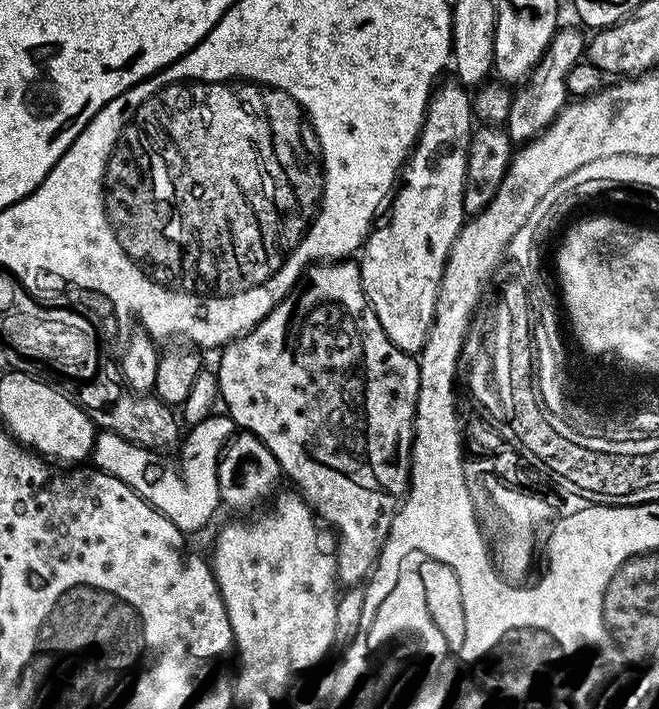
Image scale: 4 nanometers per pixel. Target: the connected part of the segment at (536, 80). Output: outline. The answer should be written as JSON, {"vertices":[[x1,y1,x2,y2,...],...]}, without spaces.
{"vertices":[[561,27,552,36,548,49,528,75,527,81,515,89,510,106,510,114,506,121,508,137,512,141,527,142,545,132,554,122,554,118,569,103,570,95,567,90,567,75,571,68,582,60,586,52,586,36,579,27]]}

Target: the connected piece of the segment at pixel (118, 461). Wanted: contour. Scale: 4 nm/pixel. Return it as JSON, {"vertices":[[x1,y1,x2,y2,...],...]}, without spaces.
{"vertices":[[211,414,205,420,191,425,178,448,180,472,174,465,160,460,162,456,159,451,140,447,124,440,116,432,105,430,97,435,91,459,101,472,126,482,126,486,133,488,147,504,153,504,159,512,168,516,180,532,191,534,199,528,206,527,208,519,215,514,216,507,221,507,216,468,219,465,219,454,223,444,233,433,232,417,227,414]]}

